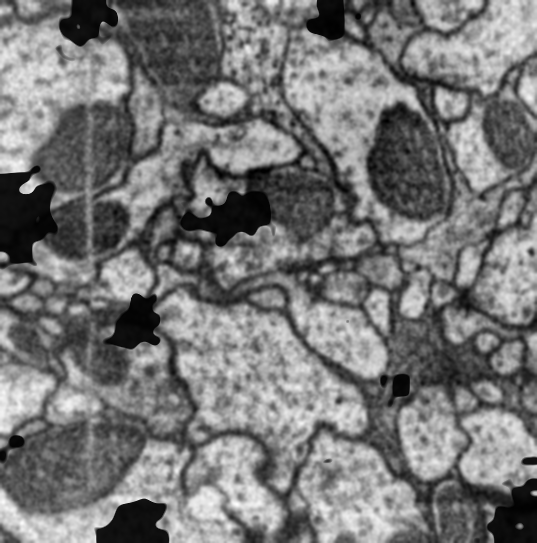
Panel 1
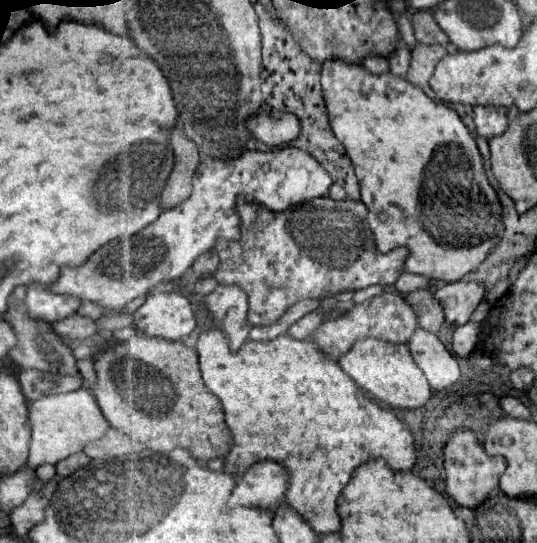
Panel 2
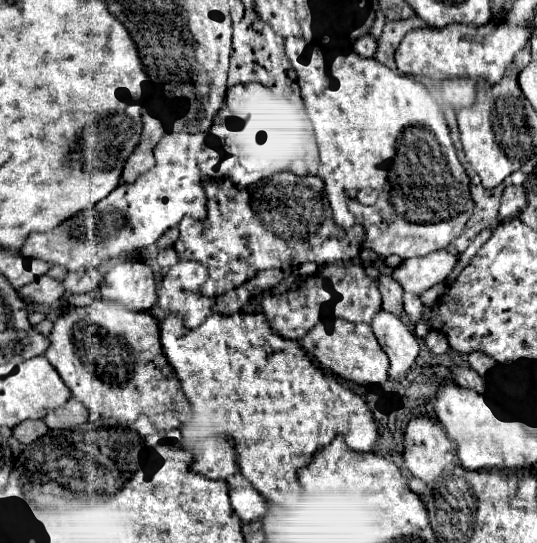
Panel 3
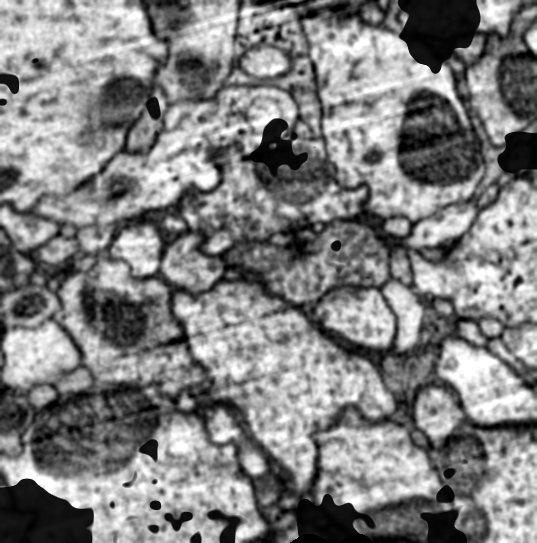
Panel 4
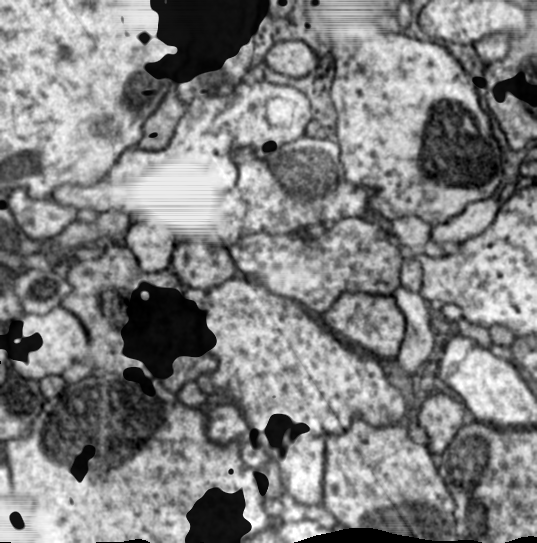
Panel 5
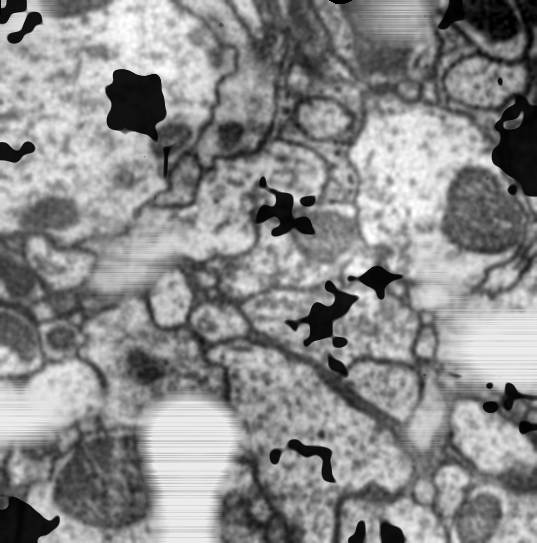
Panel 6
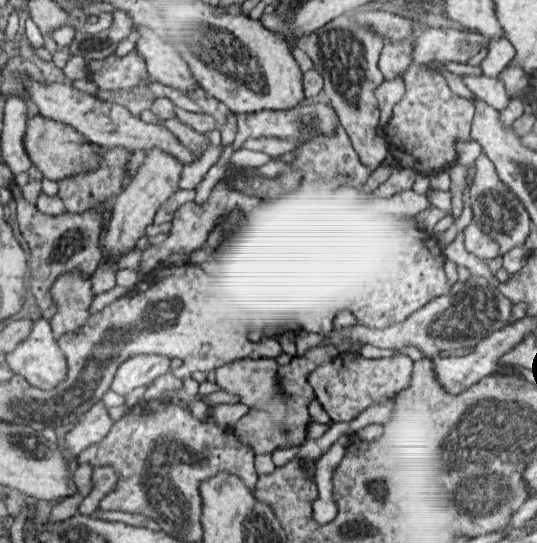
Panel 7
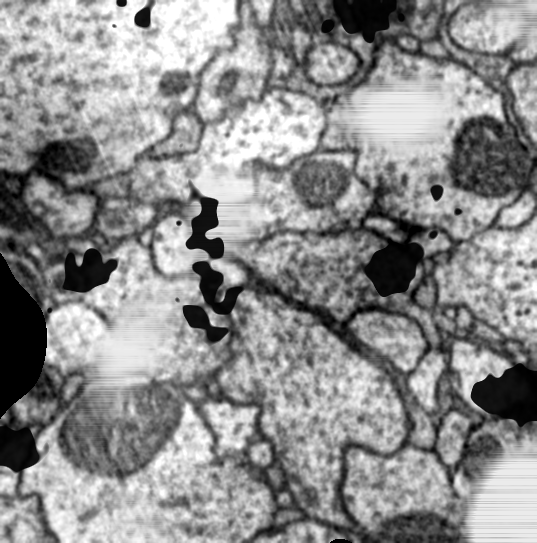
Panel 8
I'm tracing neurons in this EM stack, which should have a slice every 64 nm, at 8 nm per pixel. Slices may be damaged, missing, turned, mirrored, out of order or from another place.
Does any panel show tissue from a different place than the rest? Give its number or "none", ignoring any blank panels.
7

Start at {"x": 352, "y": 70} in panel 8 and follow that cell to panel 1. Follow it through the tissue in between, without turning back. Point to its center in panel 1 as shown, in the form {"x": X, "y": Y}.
{"x": 224, "y": 100}

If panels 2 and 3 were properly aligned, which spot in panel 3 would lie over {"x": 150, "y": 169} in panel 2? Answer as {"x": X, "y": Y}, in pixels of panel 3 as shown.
{"x": 115, "y": 138}

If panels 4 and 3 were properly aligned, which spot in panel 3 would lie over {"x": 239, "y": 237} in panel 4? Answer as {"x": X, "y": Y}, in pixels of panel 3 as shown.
{"x": 231, "y": 274}

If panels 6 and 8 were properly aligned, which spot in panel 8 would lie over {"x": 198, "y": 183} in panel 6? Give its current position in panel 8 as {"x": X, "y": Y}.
{"x": 200, "y": 129}

